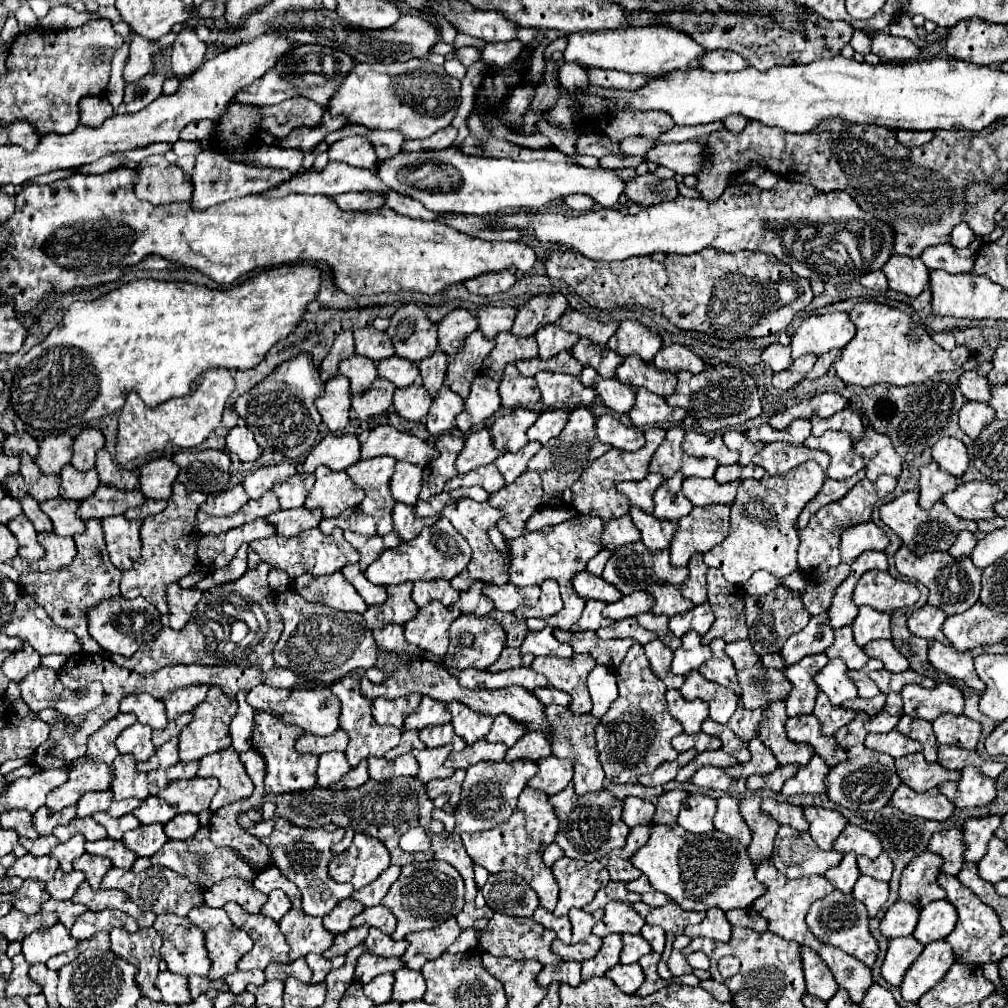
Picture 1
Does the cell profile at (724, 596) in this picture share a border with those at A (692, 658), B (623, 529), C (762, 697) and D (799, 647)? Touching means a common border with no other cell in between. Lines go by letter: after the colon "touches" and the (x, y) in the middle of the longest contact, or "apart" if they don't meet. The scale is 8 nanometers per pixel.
A: touches (702, 642)
B: apart
C: touches (736, 640)
D: apart

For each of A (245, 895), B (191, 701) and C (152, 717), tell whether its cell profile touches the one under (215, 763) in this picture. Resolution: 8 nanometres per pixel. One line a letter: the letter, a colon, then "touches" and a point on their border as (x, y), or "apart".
A: apart
B: apart
C: apart

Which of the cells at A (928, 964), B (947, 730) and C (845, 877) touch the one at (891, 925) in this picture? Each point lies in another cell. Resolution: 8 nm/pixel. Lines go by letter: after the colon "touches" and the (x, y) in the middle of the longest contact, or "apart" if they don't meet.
A: apart
B: apart
C: apart

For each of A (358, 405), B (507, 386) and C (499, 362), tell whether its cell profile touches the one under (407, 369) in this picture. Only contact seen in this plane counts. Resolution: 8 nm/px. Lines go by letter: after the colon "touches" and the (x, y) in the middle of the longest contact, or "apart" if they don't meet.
A: touches (388, 380)
B: apart
C: apart

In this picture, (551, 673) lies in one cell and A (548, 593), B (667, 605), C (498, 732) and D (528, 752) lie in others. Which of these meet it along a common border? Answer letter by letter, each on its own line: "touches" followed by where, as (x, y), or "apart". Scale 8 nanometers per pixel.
A: apart
B: apart
C: apart
D: apart

